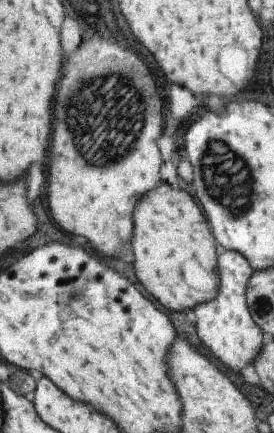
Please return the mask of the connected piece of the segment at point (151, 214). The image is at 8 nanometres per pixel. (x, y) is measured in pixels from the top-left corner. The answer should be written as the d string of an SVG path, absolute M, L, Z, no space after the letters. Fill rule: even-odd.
M169 183L162 184L155 192L139 201L135 210L135 230L132 237L133 263L136 278L144 288L168 310L185 312L194 310L203 302L211 302L219 296L221 272L218 255L220 247L213 236L210 224L201 212L199 204L185 190L175 190Z

